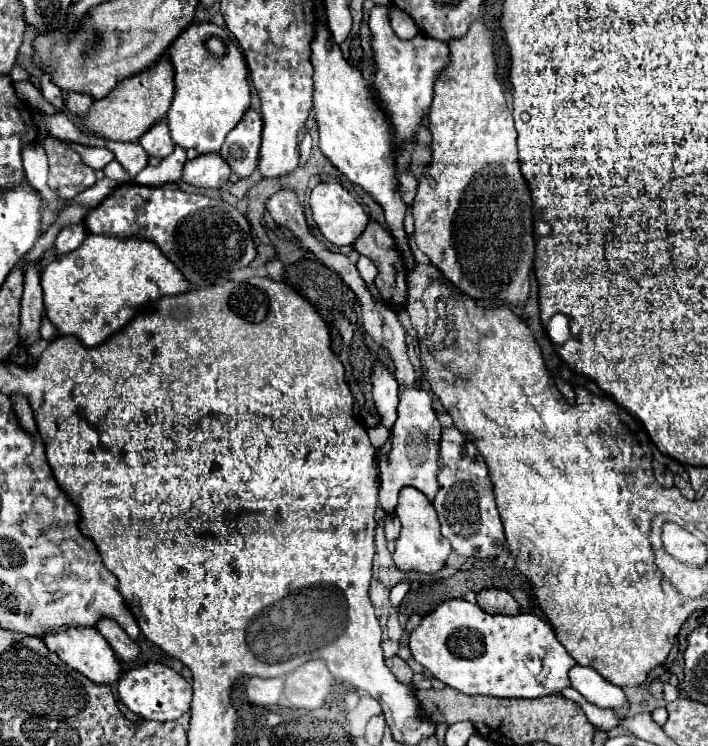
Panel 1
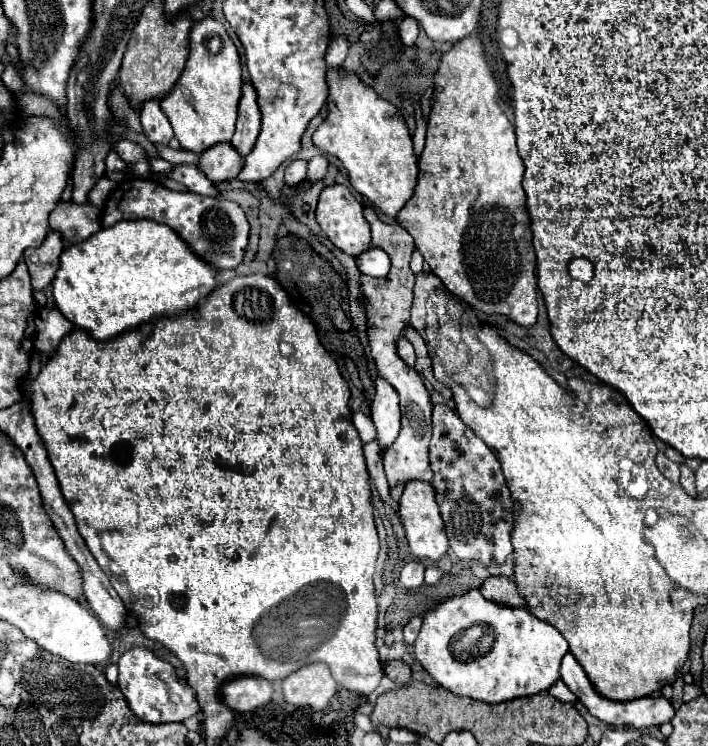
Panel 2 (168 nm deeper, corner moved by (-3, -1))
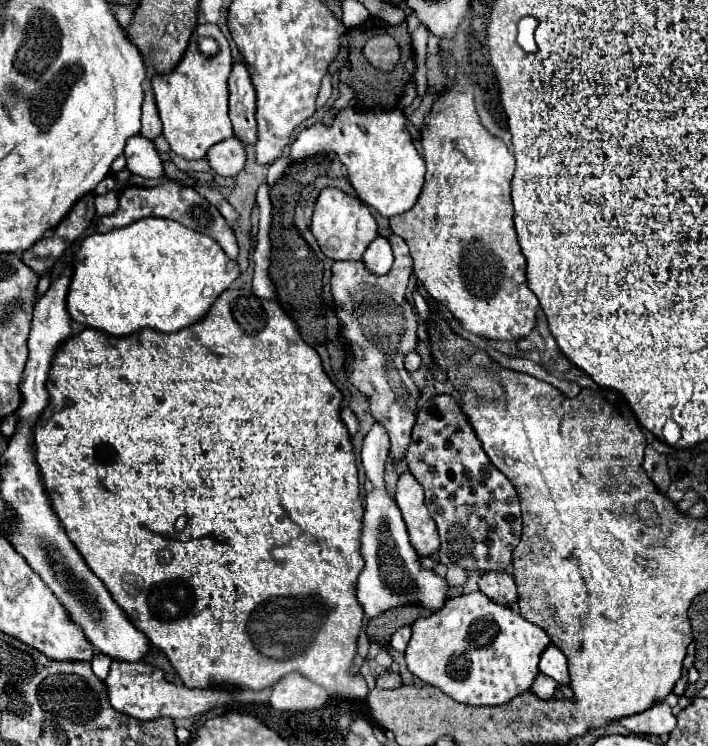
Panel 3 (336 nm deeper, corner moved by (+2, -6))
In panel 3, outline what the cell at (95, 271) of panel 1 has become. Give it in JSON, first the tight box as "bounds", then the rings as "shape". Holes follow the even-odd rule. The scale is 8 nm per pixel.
{"bounds":[66,217,238,337],"shape":[[[146,217],[108,233],[92,233],[80,243],[80,249],[72,257],[66,307],[76,323],[104,331],[112,337],[126,337],[142,329],[174,333],[202,319],[218,295],[228,289],[238,275],[236,261],[228,259],[214,239],[176,221]]]}

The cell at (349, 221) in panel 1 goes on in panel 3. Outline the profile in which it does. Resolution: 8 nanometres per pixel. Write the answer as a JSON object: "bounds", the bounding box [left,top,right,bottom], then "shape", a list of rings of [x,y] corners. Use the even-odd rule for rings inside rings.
{"bounds":[310,187,378,261],"shape":[[[330,187],[322,189],[318,195],[310,231],[316,237],[322,253],[334,261],[344,261],[344,259],[358,261],[366,251],[366,247],[378,237],[376,219],[372,217],[370,209],[362,201],[346,195],[344,191],[330,189]]]}

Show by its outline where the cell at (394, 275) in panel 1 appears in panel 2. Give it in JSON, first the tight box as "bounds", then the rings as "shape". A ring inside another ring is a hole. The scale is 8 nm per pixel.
{"bounds":[359,208,433,488],"shape":[[[365,208],[365,218],[371,224],[373,234],[373,246],[383,248],[391,258],[391,272],[385,278],[373,278],[373,276],[359,276],[363,302],[361,308],[367,316],[367,336],[371,346],[371,356],[375,358],[375,370],[379,378],[385,378],[399,394],[401,400],[401,432],[397,440],[385,450],[383,454],[383,466],[389,480],[389,486],[395,488],[401,482],[409,480],[433,480],[433,472],[429,468],[429,440],[431,440],[431,396],[425,388],[421,376],[405,366],[401,356],[397,354],[397,338],[405,334],[405,328],[409,326],[409,314],[411,314],[411,300],[413,300],[413,286],[415,276],[409,268],[415,244],[407,230],[403,230],[399,224],[385,224],[377,218],[377,214],[371,208]]]}

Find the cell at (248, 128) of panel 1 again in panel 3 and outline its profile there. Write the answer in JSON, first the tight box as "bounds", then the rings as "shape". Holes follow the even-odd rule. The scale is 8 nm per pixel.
{"bounds":[228,63,256,145],"shape":[[[244,63],[232,67],[228,79],[230,87],[230,119],[234,125],[234,137],[244,145],[256,143],[256,93]]]}

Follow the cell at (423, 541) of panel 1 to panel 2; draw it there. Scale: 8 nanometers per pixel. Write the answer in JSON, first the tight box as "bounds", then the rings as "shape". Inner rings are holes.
{"bounds":[399,480,449,562],"shape":[[[413,480],[405,484],[403,496],[399,500],[399,514],[405,526],[405,536],[409,542],[409,550],[415,558],[427,558],[437,562],[443,554],[447,554],[449,550],[449,542],[447,542],[447,534],[443,530],[443,520],[439,514],[439,506],[435,502],[435,490],[429,482],[421,482],[421,480]]]}

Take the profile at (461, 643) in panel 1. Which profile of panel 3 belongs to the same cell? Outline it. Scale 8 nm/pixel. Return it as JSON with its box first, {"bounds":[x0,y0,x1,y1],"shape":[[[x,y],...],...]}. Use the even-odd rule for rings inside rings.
{"bounds":[406,591,550,707],"shape":[[[476,591],[448,599],[440,611],[420,617],[412,625],[406,663],[412,675],[442,689],[454,701],[494,707],[532,689],[540,673],[540,655],[548,645],[550,639],[540,627]]]}

